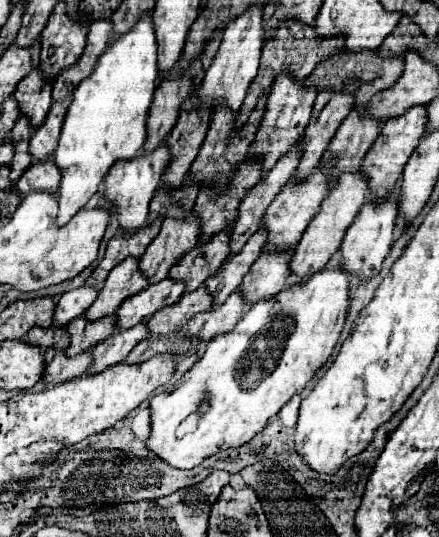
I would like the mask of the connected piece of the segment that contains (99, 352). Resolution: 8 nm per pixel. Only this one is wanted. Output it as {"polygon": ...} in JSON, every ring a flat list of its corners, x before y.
{"polygon":[[138,323,130,329,124,329,124,331,118,331,114,335,110,335,108,339,100,341,94,349,94,365,92,369,88,369,88,373,100,373,102,369,110,367,110,365,116,365,116,363,122,363,128,353,134,349,134,345,142,339,148,337,148,325,146,323]]}

